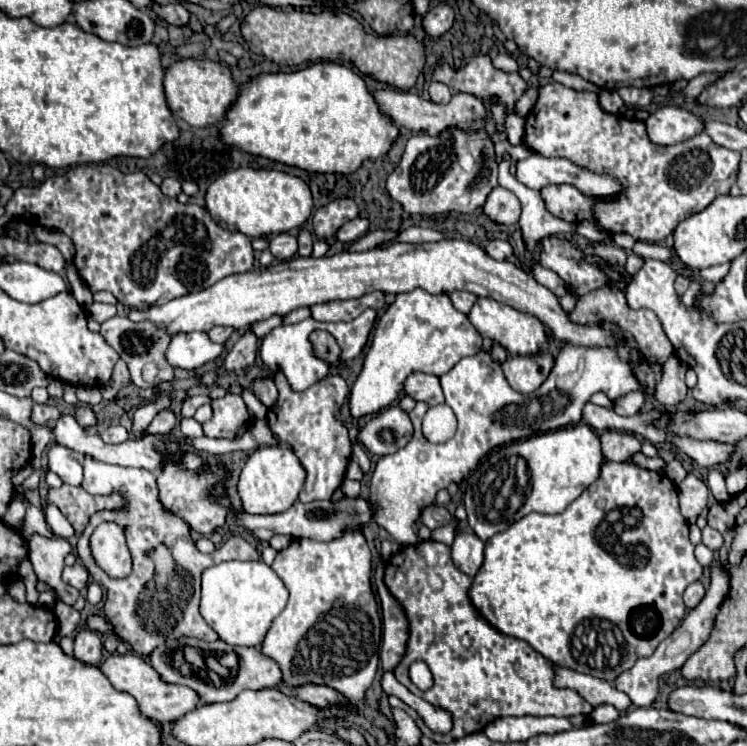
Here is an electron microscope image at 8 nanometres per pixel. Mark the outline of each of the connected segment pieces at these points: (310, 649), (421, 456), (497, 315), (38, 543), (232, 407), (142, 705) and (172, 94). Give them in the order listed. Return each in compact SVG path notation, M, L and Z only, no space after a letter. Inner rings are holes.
M349 530L329 542L295 538L285 550L277 552L271 568L289 590L289 606L273 620L261 642L261 652L271 660L277 660L289 690L301 688L301 684L325 684L341 692L353 704L365 704L365 692L369 690L379 664L381 618L371 590L371 552L363 532Z
M597 322L605 330L609 330L615 338L613 346L573 346L563 342L555 366L549 378L541 384L539 390L527 394L519 394L513 390L501 370L501 364L495 362L487 352L479 352L475 356L461 358L455 368L441 376L441 386L445 392L445 402L453 408L457 416L457 432L445 444L431 444L421 432L421 420L427 412L425 404L417 404L409 414L415 426L413 440L395 454L383 456L369 484L369 504L373 506L373 520L385 528L397 544L409 546L417 544L415 522L423 506L433 504L435 496L441 488L447 488L449 482L461 482L469 476L471 470L477 468L481 456L485 456L491 448L501 446L511 440L527 438L537 432L557 430L563 426L577 424L581 420L583 406L591 400L595 392L607 394L611 400L617 400L629 392L645 392L645 384L635 378L635 366L641 362L641 354L633 336L621 330L613 322ZM619 342L627 342L629 358L619 356Z
M479 298L469 312L469 320L483 338L491 338L499 342L511 354L537 354L545 350L547 334L545 334L545 326L541 324L541 320L537 320L531 314L519 312L511 308L509 304L501 304L493 298Z
M31 536L29 540L29 560L35 568L35 574L41 582L47 582L59 596L59 600L67 606L73 606L79 598L79 590L65 584L61 580L63 572L63 560L69 552L73 552L73 546L65 538L43 538L43 536Z
M227 394L225 398L211 402L213 416L203 424L203 432L209 438L241 438L249 426L249 412L239 394Z
M133 652L125 654L125 656L111 654L105 662L99 664L99 668L109 678L113 688L117 688L119 692L131 694L137 700L141 714L145 718L149 718L149 720L155 720L155 722L175 722L183 714L187 714L189 710L193 710L197 706L197 702L199 702L199 696L191 688L179 686L179 684L165 684L159 678L159 674L141 656L137 656Z
M187 58L169 66L163 84L171 112L195 128L221 124L225 120L225 112L229 112L229 104L237 100L239 92L239 84L233 80L233 74L227 64L195 58Z

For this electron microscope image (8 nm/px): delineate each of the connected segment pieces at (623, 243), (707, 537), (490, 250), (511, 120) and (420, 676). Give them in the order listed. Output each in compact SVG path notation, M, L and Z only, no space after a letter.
M619 232L619 234L613 234L613 242L615 242L617 246L621 246L625 252L631 252L637 240L633 240L633 236L629 236L629 234L625 234L625 232Z
M705 526L705 528L703 528L703 544L705 544L709 550L715 552L715 550L721 548L721 544L723 544L723 536L721 536L717 530Z
M491 240L491 242L487 244L485 252L487 252L491 258L495 258L495 260L507 260L507 258L513 254L513 248L511 248L511 244L505 242L505 240Z
M509 114L505 118L505 130L511 144L523 144L525 138L525 118L519 114Z
M415 660L409 666L409 678L413 680L413 684L417 684L417 688L431 688L433 680L429 678L429 666L421 660Z

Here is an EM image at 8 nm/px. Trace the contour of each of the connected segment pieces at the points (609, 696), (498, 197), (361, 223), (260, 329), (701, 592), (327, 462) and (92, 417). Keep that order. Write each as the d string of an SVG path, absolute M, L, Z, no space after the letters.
M555 666L555 682L559 688L577 690L593 708L601 704L611 704L623 712L631 706L631 700L629 696L625 696L625 692L613 688L611 682L595 676L587 676L587 674L579 674L579 672Z
M497 186L487 196L483 212L499 224L517 224L521 216L521 202L517 200L517 196L513 196L513 192Z
M355 218L355 220L349 220L345 222L339 230L337 230L337 240L339 242L355 242L357 238L361 238L369 228L369 222L365 218Z
M271 316L269 320L261 320L261 322L257 322L257 324L253 324L251 328L249 328L249 332L253 332L255 336L259 336L259 338L263 338L263 336L267 336L275 326L279 326L281 324L281 318L279 316Z
M693 582L693 584L689 584L687 590L685 590L685 594L683 594L685 606L687 606L689 610L695 608L695 606L701 602L703 596L705 596L705 588L701 586L701 582Z
M283 372L275 374L275 386L279 390L279 400L273 408L269 408L267 420L271 424L271 432L295 452L307 472L299 500L329 500L331 494L341 486L345 468L351 458L351 442L347 436L347 428L339 422L339 410L349 396L349 386L339 374L329 374L311 388L295 392Z
M77 406L75 408L75 420L79 424L83 424L85 428L97 428L99 426L99 420L97 420L95 410L89 408L89 406Z

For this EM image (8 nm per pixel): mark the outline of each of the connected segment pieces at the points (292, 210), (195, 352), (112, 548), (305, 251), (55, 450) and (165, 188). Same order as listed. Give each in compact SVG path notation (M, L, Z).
M237 168L217 178L207 188L205 208L231 232L241 232L249 238L261 238L299 228L311 216L313 200L309 186L297 176L289 176L277 170Z
M181 332L167 348L167 360L175 368L193 370L223 354L223 346L209 340L207 332Z
M105 522L95 530L95 560L111 578L125 578L131 572L131 558L123 556L123 528Z
M301 230L299 232L299 256L311 256L313 252L313 238L307 230Z
M51 446L49 448L49 470L55 472L65 484L81 486L81 480L83 480L81 456L77 456L73 450L65 446Z
M165 178L161 184L161 192L165 196L177 196L181 192L181 182L175 178Z

